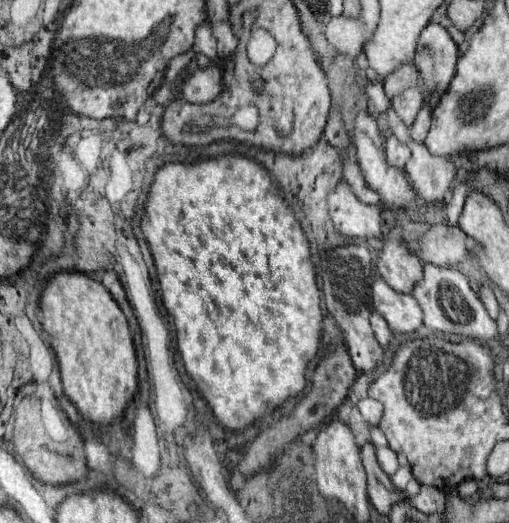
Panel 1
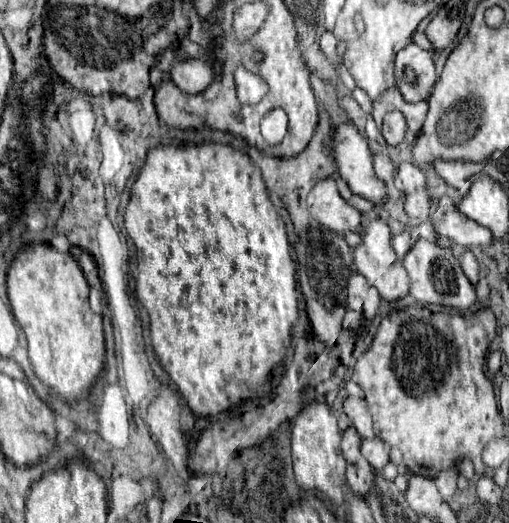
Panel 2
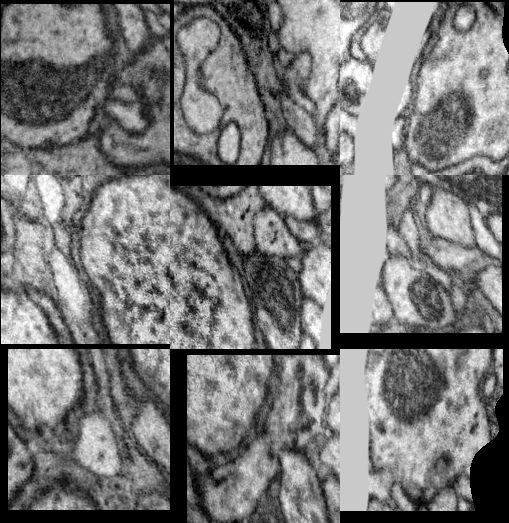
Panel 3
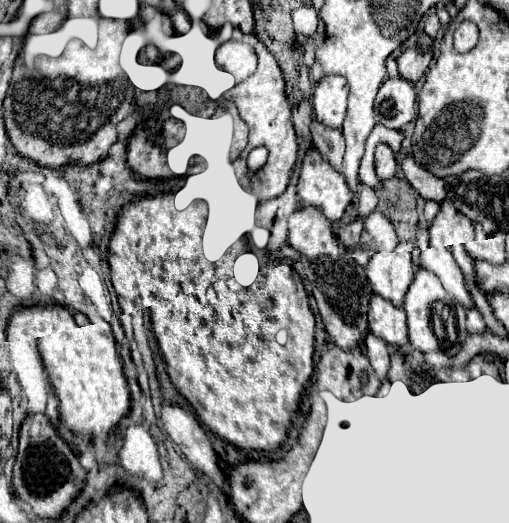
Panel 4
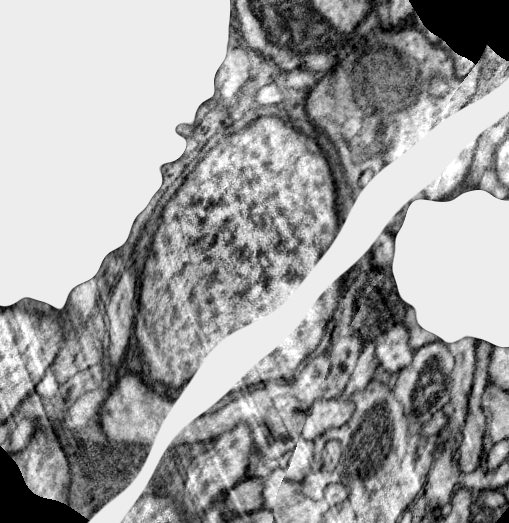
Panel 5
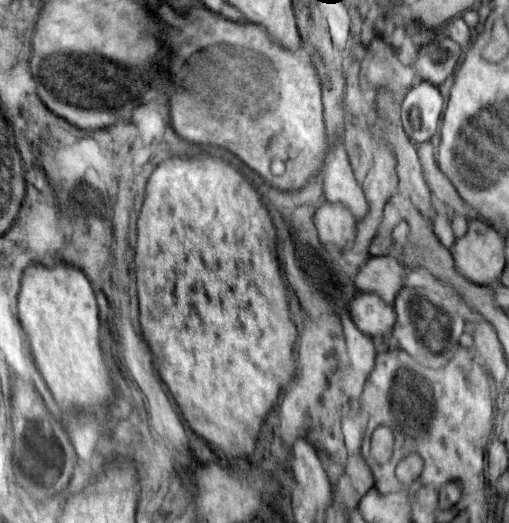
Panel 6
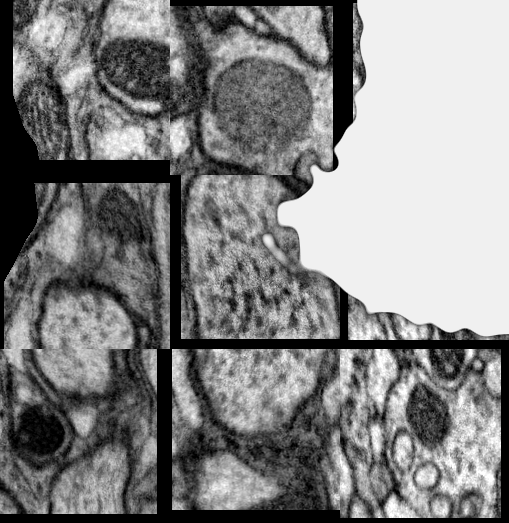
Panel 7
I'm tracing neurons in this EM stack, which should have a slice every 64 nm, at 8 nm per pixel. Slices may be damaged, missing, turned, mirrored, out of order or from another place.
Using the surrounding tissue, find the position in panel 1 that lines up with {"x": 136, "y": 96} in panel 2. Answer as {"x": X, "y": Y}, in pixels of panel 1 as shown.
{"x": 142, "y": 117}

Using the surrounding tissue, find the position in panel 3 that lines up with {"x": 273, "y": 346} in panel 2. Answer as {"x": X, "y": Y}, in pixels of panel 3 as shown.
{"x": 266, "y": 379}

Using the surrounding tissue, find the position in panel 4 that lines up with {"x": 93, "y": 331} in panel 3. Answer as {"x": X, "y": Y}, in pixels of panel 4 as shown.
{"x": 147, "y": 339}

